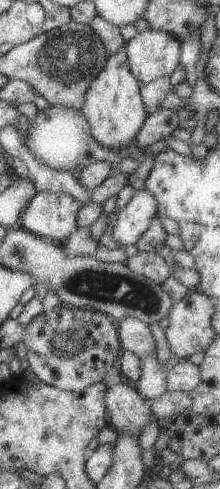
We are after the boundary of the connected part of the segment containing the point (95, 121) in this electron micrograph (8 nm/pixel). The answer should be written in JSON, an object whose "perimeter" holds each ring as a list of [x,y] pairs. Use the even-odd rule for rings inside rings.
{"perimeter":[[[125,45],[117,52],[109,54],[104,67],[101,67],[97,76],[89,83],[85,104],[80,111],[88,120],[92,137],[108,149],[112,148],[116,151],[120,145],[128,146],[134,143],[137,133],[147,118],[148,114],[144,111],[144,103],[138,86],[139,81],[129,66]]]}

